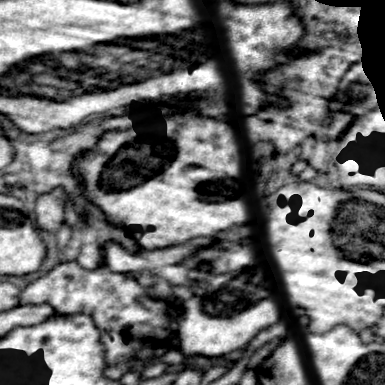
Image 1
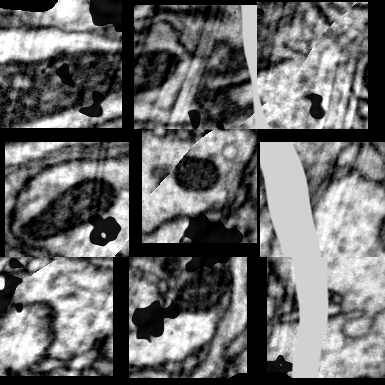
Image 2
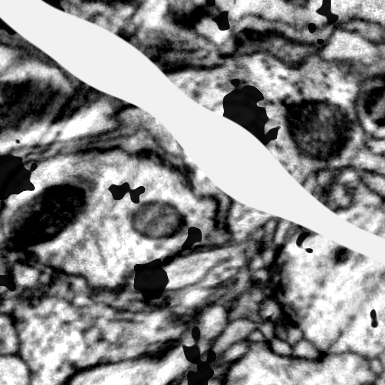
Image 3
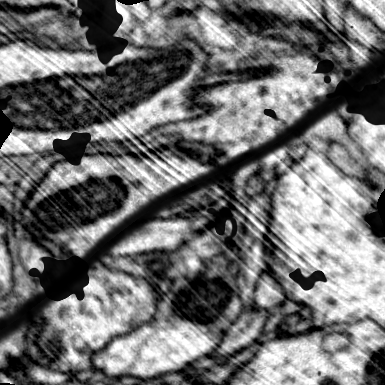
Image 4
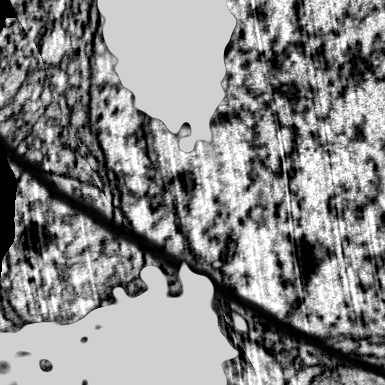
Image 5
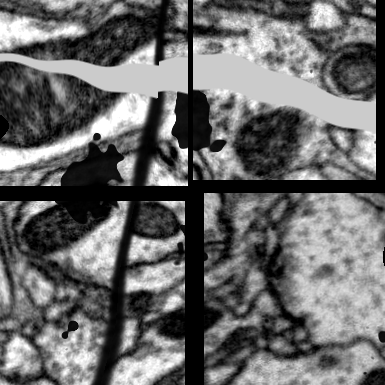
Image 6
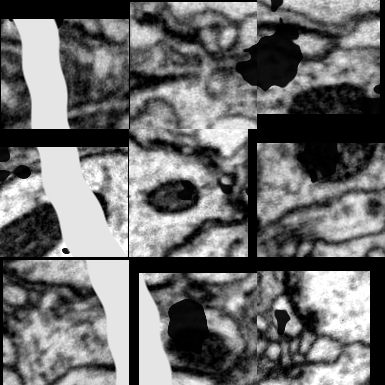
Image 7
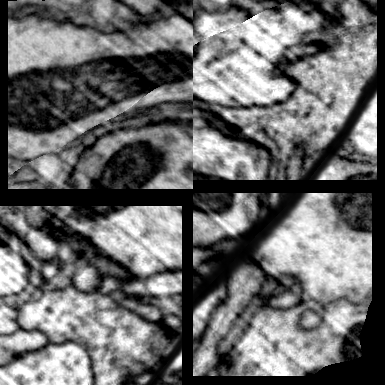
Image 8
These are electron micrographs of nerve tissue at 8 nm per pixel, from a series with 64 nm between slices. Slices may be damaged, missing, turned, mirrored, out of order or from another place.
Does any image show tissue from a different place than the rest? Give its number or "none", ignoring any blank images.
5

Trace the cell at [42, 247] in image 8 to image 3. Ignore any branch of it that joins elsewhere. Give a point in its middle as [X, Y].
[25, 275]

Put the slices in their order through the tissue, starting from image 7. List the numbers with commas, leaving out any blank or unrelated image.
7, 3, 6, 4, 2, 8, 1

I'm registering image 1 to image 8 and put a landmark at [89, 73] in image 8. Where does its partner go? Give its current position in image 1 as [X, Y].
[109, 52]

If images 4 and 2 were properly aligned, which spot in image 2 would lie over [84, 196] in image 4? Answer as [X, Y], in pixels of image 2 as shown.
[61, 208]

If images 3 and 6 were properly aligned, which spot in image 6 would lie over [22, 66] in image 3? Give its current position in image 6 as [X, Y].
[32, 39]

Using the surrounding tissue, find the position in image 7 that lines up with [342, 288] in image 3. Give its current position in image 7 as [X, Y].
[360, 286]

